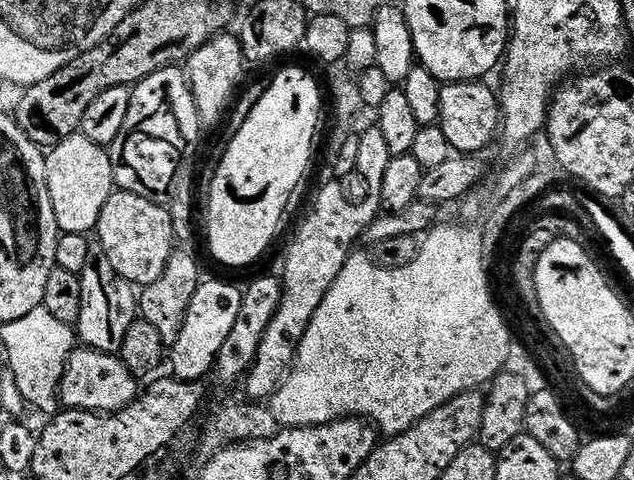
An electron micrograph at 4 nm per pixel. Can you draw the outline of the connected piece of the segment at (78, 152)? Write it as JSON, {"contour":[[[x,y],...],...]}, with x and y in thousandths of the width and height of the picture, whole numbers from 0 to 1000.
{"contour":[[[136,281],[112,285],[99,294],[87,313],[79,313],[76,348],[77,381],[84,406],[84,440],[90,440],[90,465],[95,488],[142,488],[155,471],[159,448],[166,440],[166,423],[172,423],[175,404],[183,400],[181,335],[161,302],[147,298]]]}

